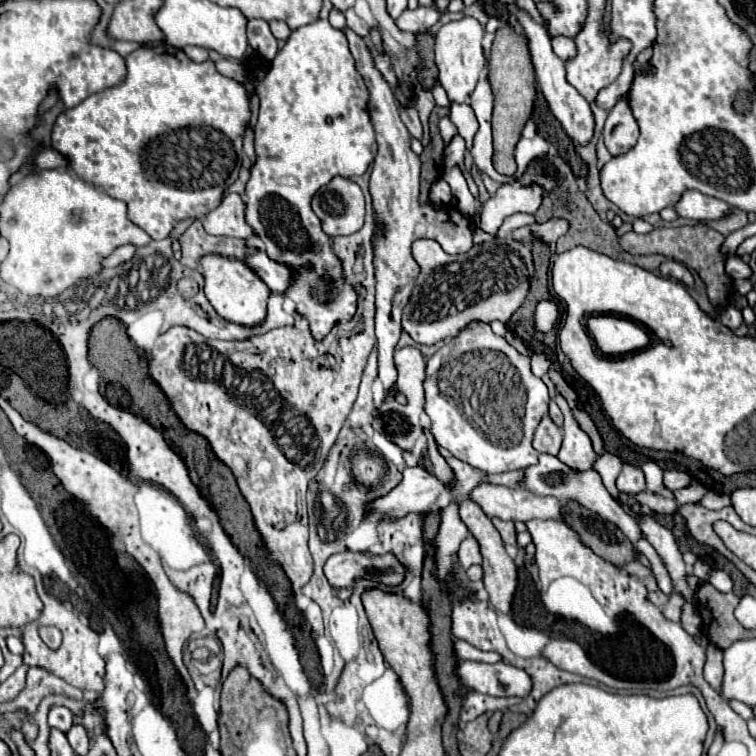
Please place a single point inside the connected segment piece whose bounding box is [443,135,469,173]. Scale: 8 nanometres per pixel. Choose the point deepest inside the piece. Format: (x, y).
(455, 153)

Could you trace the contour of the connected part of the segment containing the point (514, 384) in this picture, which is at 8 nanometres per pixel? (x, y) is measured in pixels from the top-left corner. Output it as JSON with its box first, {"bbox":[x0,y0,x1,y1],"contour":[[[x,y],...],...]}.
{"bbox":[425,325,547,473],"contour":[[[469,325],[469,329],[463,329],[457,337],[449,339],[445,347],[427,359],[425,413],[431,419],[431,433],[437,445],[445,447],[453,457],[483,473],[527,469],[537,463],[539,453],[533,449],[531,441],[541,417],[547,411],[547,405],[547,387],[531,373],[529,357],[521,355],[503,337],[495,335],[489,325]]]}

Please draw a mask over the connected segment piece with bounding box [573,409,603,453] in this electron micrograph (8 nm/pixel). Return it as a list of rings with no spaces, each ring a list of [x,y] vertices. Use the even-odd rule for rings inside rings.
[[[573,409],[573,415],[575,415],[575,419],[577,419],[579,427],[589,435],[589,439],[591,439],[591,443],[593,443],[595,453],[603,453],[603,441],[601,441],[601,437],[599,437],[597,427],[593,425],[591,417],[589,417],[585,411],[581,411],[581,409]]]

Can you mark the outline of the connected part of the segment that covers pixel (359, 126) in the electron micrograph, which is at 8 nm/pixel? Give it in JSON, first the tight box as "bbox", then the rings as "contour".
{"bbox":[245,19,377,341],"contour":[[[317,19],[301,29],[295,29],[285,47],[279,49],[269,73],[255,91],[261,101],[259,121],[255,125],[257,163],[251,169],[245,189],[245,221],[265,243],[267,257],[291,271],[291,283],[283,295],[297,303],[297,313],[309,321],[311,335],[321,341],[337,323],[351,321],[355,317],[357,291],[345,279],[341,261],[331,249],[331,237],[323,233],[319,217],[311,211],[311,197],[333,177],[339,175],[351,179],[355,175],[363,175],[373,163],[377,155],[377,143],[367,111],[369,93],[365,93],[365,83],[355,69],[347,37],[333,29],[327,19]]]}

